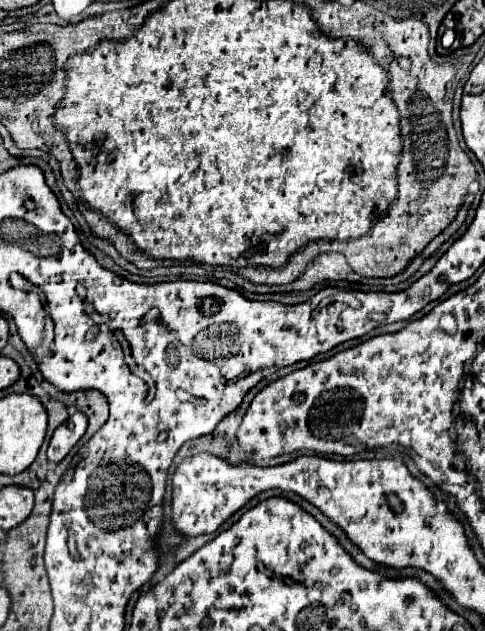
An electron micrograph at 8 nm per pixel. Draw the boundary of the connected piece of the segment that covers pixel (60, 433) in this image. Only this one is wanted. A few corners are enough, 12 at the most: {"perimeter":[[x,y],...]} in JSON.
{"perimeter":[[82,412],[72,414],[54,432],[48,462],[64,456],[86,432]]}

